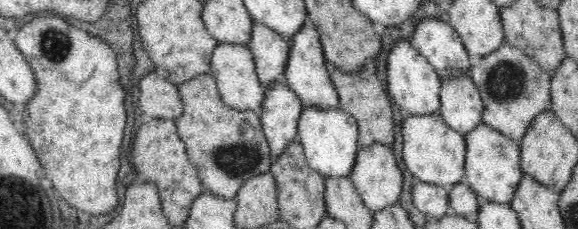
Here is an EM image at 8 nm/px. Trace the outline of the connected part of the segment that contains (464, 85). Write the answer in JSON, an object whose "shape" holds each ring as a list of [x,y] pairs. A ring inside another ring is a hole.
{"shape":[[[469,75],[441,76],[440,102],[440,116],[453,130],[460,132],[463,137],[466,136],[467,132],[483,123],[482,111],[484,110],[484,103],[478,87],[473,83],[473,79]]]}

